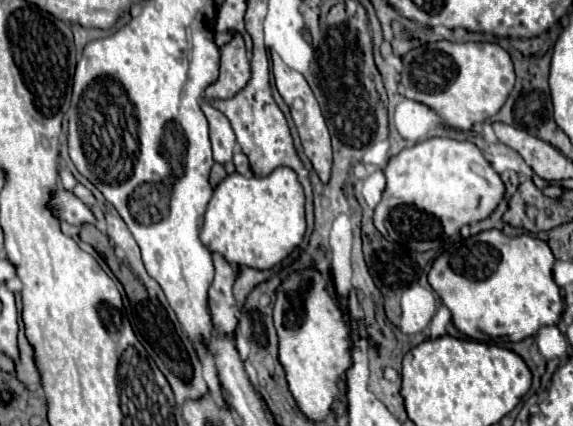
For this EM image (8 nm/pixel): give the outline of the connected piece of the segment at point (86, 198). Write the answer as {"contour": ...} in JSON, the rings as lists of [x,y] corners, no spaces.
{"contour":[[[76,184],[76,188],[72,190],[72,194],[78,196],[86,206],[94,206],[94,204],[96,204],[96,198],[92,196],[92,192],[90,192],[88,188],[84,188],[82,184]]]}

